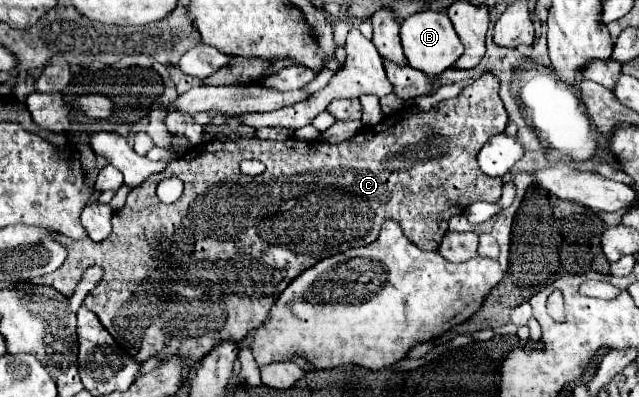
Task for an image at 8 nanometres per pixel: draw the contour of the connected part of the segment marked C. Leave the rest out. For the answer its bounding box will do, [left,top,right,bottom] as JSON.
[31,74,507,380]

